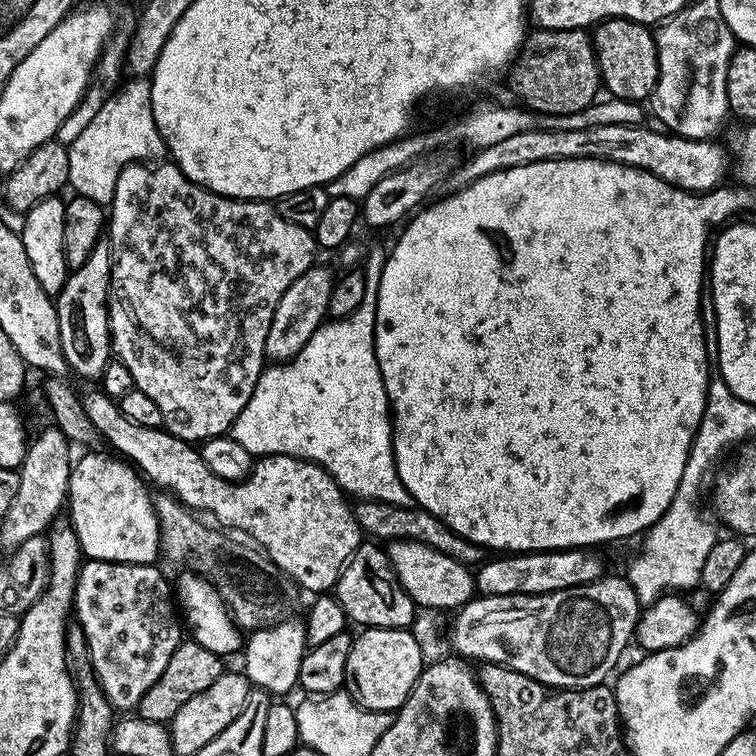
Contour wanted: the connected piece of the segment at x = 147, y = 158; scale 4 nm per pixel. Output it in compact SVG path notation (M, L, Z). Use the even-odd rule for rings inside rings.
M144 78L129 81L128 85L125 83L119 89L121 92L117 96L109 95L105 99L98 114L90 118L90 126L86 126L86 130L82 130L82 134L67 145L70 158L67 187L104 206L111 205L114 186L118 186L118 174L122 174L126 166L159 161L166 152L162 134L154 122L151 83Z

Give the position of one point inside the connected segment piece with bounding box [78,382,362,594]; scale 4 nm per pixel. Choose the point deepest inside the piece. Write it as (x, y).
(294, 509)

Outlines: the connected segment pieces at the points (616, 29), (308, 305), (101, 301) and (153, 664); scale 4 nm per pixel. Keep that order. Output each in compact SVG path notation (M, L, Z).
M601 20L591 33L600 67L600 79L609 97L644 102L658 82L658 50L653 29L633 20Z
M314 264L290 284L289 289L282 294L277 309L274 310L274 318L270 322L270 334L266 334L264 355L269 361L293 360L304 349L306 342L315 334L316 329L325 323L335 281L335 275L332 276L330 269Z
M99 237L82 266L73 269L55 297L59 333L62 340L62 352L69 369L84 376L80 378L98 378L104 373L104 367L113 359L112 321L108 318L108 297L112 287L111 241Z
M85 559L80 566L76 579L76 598L74 601L74 620L80 623L84 631L84 640L92 669L100 682L100 688L111 702L113 709L135 709L136 704L162 678L162 670L166 670L166 662L174 654L174 650L182 642L182 620L178 608L172 605L174 588L168 585L168 580L154 566L146 564L116 564L113 560Z

